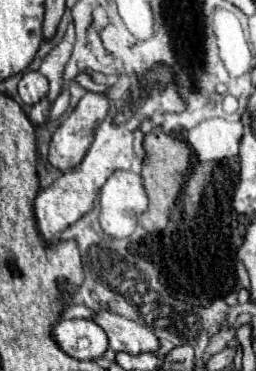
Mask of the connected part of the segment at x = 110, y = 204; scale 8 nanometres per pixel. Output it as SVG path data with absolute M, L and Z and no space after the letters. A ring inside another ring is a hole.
M116 170L102 190L102 230L112 238L128 238L140 214L148 210L148 196L138 170Z

